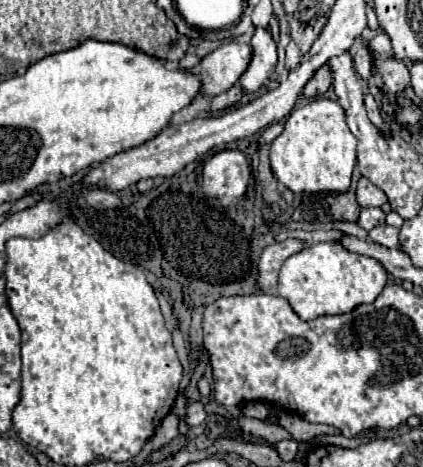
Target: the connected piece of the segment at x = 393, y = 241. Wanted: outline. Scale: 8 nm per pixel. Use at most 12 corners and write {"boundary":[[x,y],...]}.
{"boundary":[[374,227],[368,233],[372,241],[384,247],[400,245],[398,227]]}

